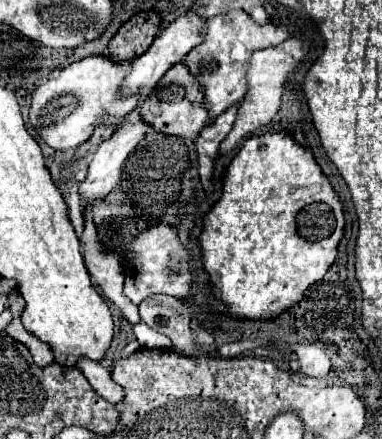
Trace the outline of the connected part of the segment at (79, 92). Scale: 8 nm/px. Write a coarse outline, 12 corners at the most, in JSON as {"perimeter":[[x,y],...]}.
{"perimeter":[[130,63],[68,65],[32,93],[30,125],[56,151],[78,147],[118,97]]}

